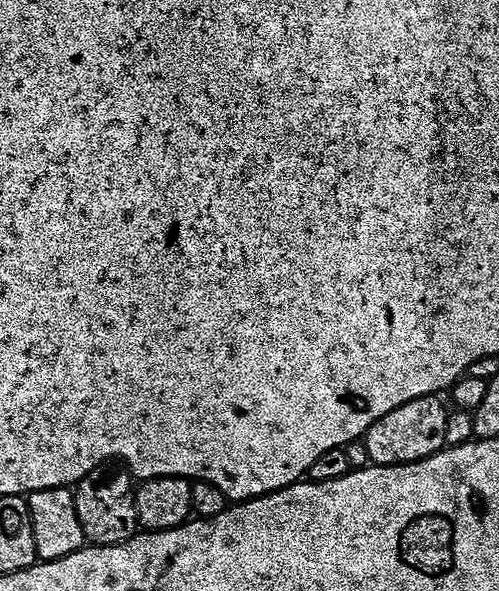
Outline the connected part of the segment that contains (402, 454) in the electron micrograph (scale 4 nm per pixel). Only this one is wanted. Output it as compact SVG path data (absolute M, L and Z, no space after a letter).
M439 395L424 396L420 400L411 400L408 404L398 406L390 414L383 416L381 420L372 425L362 443L367 459L376 466L391 466L394 464L415 464L418 460L425 460L427 456L433 456L435 452L445 447L448 439L449 409L444 409Z

